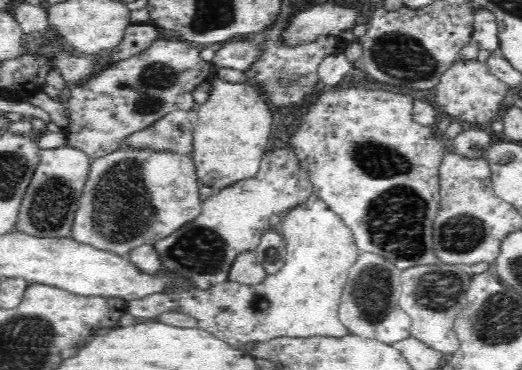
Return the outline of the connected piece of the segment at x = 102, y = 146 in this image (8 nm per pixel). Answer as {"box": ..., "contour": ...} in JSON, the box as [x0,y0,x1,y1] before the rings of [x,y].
{"box":[65,40,217,159],"contour":[[[154,40],[141,53],[118,61],[111,68],[97,71],[85,83],[70,87],[66,104],[69,121],[65,127],[65,145],[85,153],[90,159],[105,156],[123,146],[126,137],[151,127],[151,124],[172,111],[195,109],[197,104],[193,100],[193,91],[199,84],[217,74],[217,67],[203,60],[199,51],[200,46],[185,40]]]}

